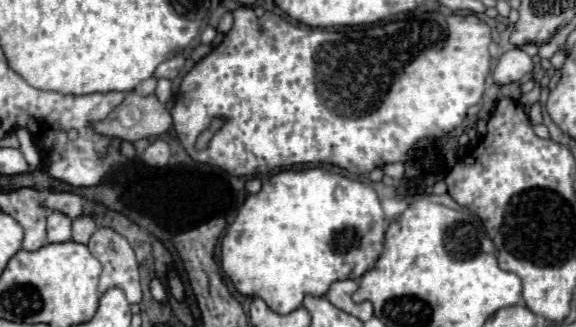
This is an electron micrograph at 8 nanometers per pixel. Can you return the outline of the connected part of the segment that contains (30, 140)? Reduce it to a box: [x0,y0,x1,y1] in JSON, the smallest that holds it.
[16,129,42,173]

